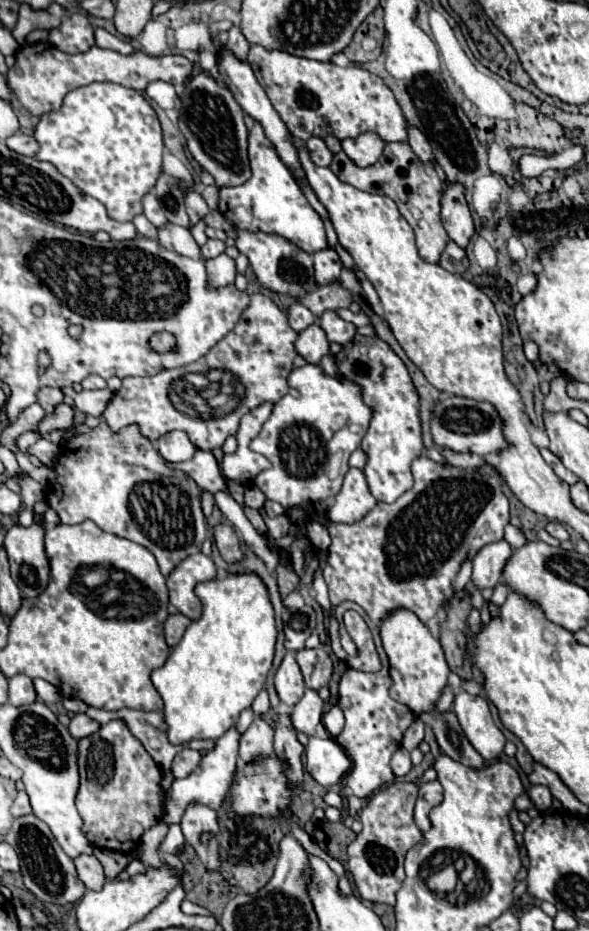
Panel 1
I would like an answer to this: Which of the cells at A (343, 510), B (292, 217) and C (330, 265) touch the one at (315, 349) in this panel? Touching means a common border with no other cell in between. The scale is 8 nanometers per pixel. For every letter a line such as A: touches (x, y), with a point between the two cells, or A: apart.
A: apart
B: apart
C: apart

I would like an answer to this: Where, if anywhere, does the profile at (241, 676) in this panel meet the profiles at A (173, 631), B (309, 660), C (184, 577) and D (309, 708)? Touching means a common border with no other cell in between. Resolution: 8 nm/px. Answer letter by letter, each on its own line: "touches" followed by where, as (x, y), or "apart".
A: touches (183, 635)
B: apart
C: touches (199, 597)
D: apart

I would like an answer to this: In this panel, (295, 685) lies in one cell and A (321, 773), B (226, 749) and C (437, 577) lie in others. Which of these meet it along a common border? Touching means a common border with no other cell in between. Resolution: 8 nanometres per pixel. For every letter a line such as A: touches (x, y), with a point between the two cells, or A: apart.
A: apart
B: apart
C: apart

